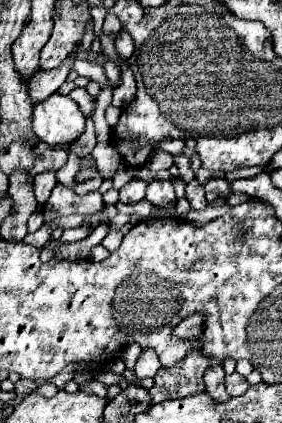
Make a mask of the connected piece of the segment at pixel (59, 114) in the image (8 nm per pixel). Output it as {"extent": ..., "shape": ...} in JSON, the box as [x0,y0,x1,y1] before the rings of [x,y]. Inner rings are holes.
{"extent":[34,93,86,145],"shape":[[[52,93],[48,99],[34,105],[34,133],[48,145],[74,143],[84,133],[84,123],[86,117],[68,95]]]}

